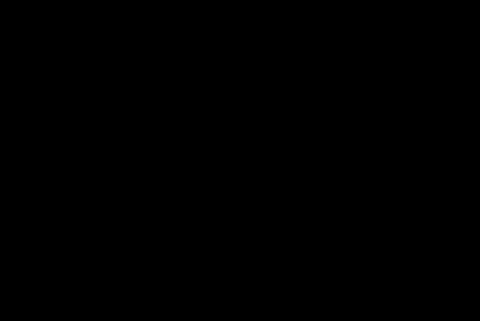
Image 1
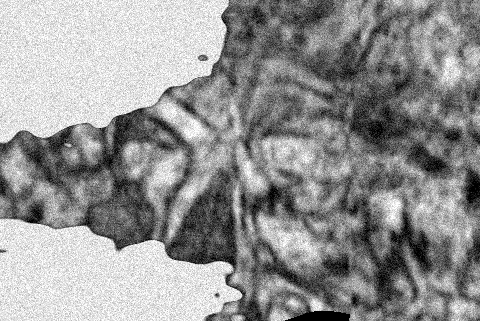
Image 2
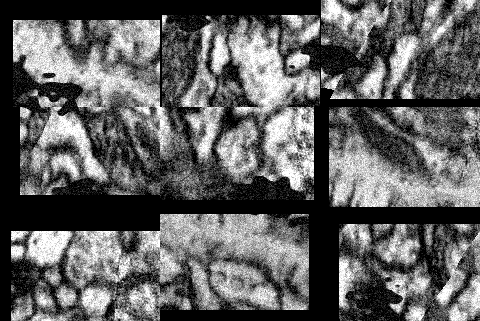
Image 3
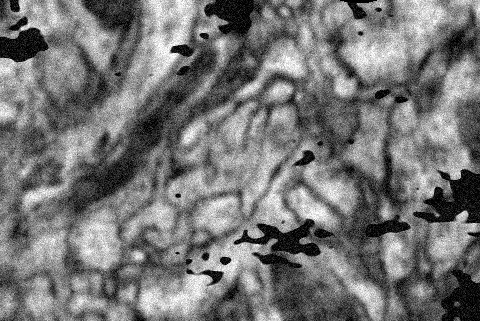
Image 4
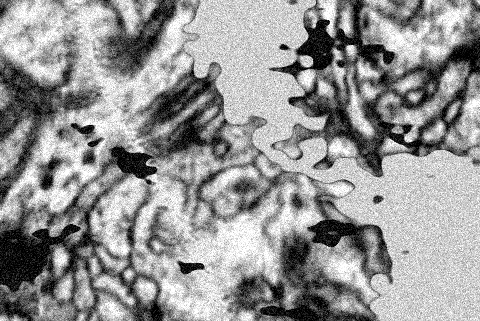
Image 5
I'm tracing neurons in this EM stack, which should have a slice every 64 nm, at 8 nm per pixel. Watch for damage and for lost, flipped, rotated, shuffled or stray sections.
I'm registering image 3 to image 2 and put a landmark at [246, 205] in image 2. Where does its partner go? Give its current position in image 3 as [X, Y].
[219, 29]

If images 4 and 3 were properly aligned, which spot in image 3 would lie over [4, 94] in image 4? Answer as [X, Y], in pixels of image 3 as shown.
[309, 147]

